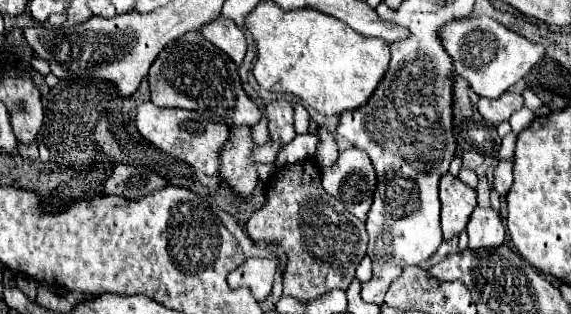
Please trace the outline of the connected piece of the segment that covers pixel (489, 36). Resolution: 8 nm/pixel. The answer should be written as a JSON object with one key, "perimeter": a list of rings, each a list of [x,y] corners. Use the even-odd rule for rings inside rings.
{"perimeter":[[[468,18],[468,22],[448,22],[440,30],[444,48],[456,60],[456,74],[470,82],[478,96],[500,98],[512,84],[524,78],[542,58],[544,46],[508,30],[492,18]]]}

